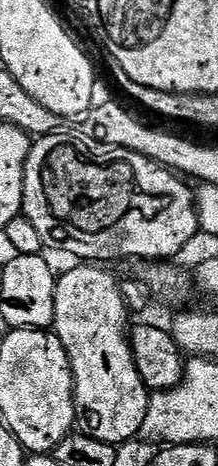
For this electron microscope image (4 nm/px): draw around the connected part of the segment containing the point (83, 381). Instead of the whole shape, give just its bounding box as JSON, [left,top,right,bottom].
[51,267,151,446]

